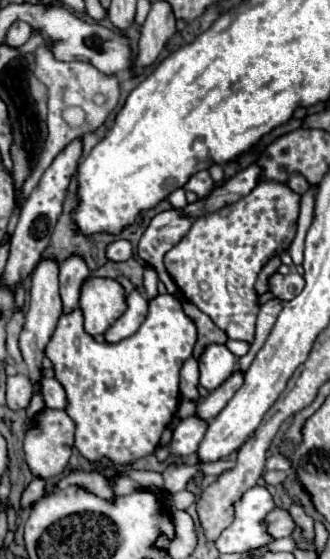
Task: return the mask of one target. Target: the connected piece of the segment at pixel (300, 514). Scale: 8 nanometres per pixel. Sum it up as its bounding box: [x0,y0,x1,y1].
[292,503,314,539]

